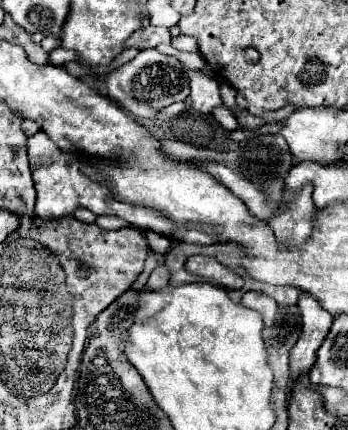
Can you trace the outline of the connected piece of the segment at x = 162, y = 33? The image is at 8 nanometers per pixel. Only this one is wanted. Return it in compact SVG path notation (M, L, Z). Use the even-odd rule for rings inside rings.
M141 27L137 29L135 35L131 35L125 43L125 47L135 47L135 49L145 49L145 47L157 47L157 43L171 43L171 35L167 27Z

